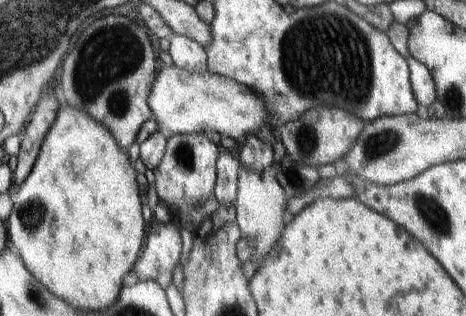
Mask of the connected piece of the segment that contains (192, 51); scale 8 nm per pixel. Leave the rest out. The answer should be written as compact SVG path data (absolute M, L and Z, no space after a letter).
M173 34L169 39L169 56L173 65L189 73L203 73L208 71L207 56L204 47L190 37Z

